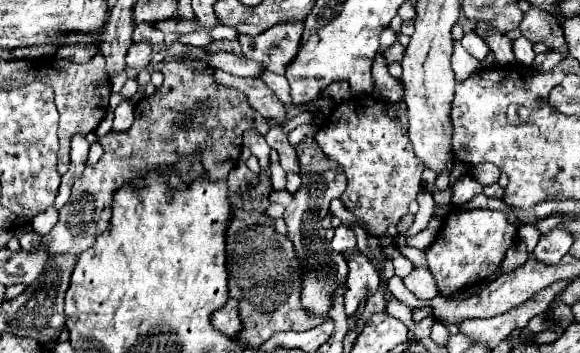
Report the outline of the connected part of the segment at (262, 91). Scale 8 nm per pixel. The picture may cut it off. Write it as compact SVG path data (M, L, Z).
M216 70L214 76L216 76L216 82L220 82L222 86L236 88L242 94L246 94L252 108L258 110L264 118L270 118L270 120L278 122L280 126L284 126L288 122L286 106L278 100L278 96L262 80L258 80L258 78L256 80L254 78L238 78L238 76L226 74L222 70Z

